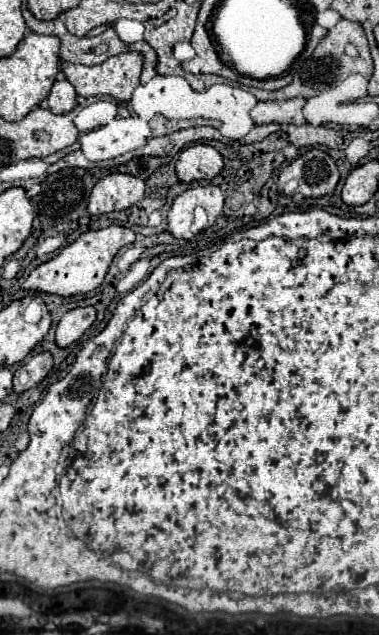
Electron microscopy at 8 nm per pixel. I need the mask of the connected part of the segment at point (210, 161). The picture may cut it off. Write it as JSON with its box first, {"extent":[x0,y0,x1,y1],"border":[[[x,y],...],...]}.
{"extent":[177,145,223,183],"border":[[[191,145],[191,147],[187,147],[187,149],[179,155],[179,159],[177,159],[177,177],[179,177],[179,181],[183,181],[183,183],[201,181],[201,179],[211,181],[215,175],[221,173],[221,169],[223,169],[223,157],[221,157],[221,153],[219,153],[215,147],[211,147],[211,145]]]}

